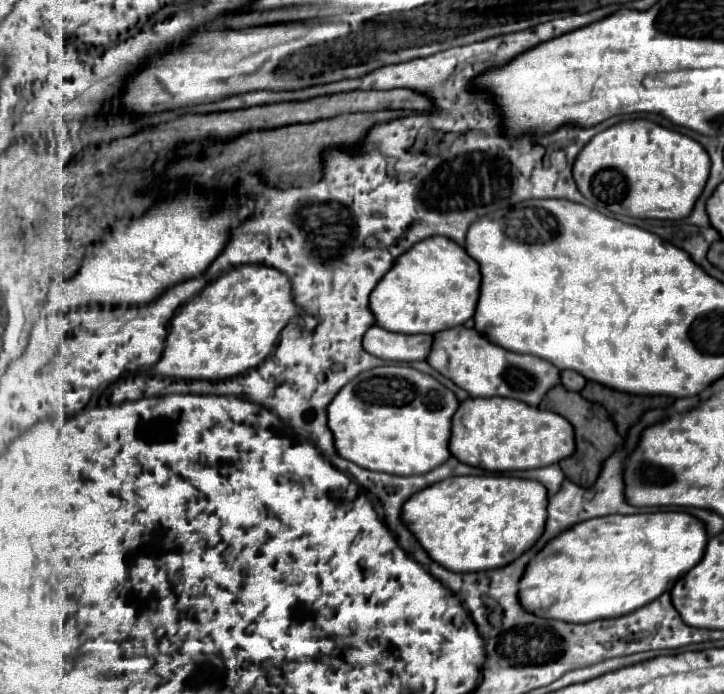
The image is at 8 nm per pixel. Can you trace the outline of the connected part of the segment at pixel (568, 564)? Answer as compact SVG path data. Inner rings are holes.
M684 511L608 515L562 531L526 565L518 601L526 611L566 623L590 623L628 615L654 601L702 559L708 535L704 523Z

